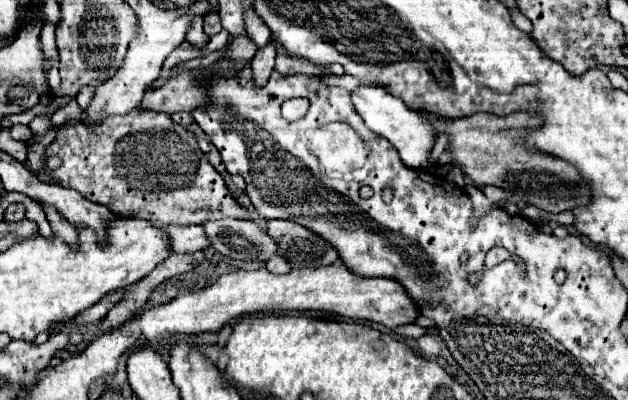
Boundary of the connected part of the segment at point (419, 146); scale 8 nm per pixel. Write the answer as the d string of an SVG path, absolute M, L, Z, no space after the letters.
M362 86L356 92L352 92L350 96L352 96L352 104L354 104L356 112L364 118L366 126L372 132L390 140L390 144L398 150L398 154L406 166L410 166L410 168L430 168L430 166L438 168L438 164L430 160L430 152L436 142L430 114L420 114L416 110L410 110L402 100L394 98L384 88Z

